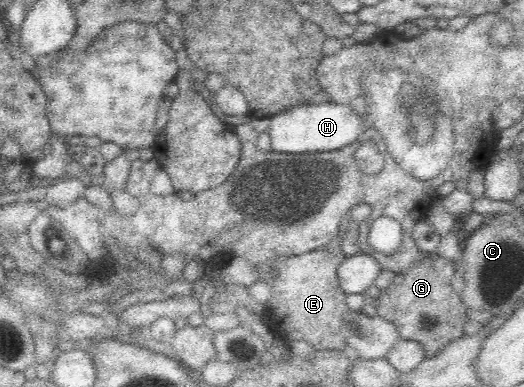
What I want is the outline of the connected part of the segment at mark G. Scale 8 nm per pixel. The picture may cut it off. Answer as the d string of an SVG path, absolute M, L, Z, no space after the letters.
M435 251L423 252L418 263L396 273L374 303L377 315L394 323L400 338L422 345L425 358L435 357L446 345L456 341L463 334L464 324L472 317L461 294L455 293L450 284L457 264L458 260L443 258Z

